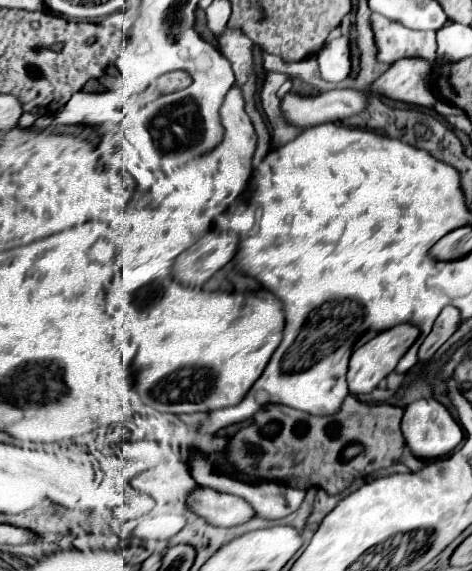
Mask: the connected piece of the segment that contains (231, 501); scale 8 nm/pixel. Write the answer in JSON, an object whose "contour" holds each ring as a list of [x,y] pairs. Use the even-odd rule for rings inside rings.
{"contour":[[[195,487],[185,497],[185,505],[195,515],[217,527],[235,527],[247,521],[247,517],[255,515],[255,511],[243,499],[227,493],[217,493],[207,487]]]}

